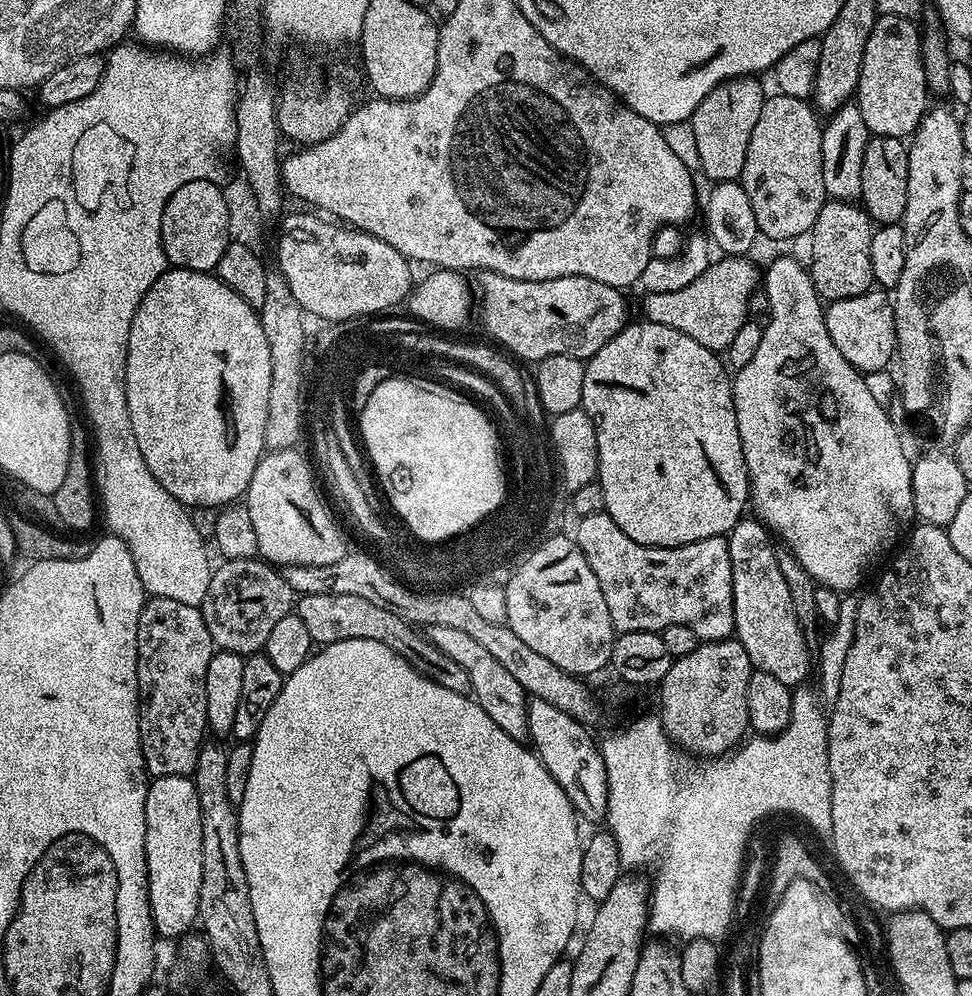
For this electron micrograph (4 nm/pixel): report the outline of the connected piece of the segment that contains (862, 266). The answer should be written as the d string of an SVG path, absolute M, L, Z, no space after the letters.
M825 199L822 210L812 227L812 264L810 271L816 293L825 301L854 298L873 287L873 268L870 266L870 238L874 221L859 203L851 200Z

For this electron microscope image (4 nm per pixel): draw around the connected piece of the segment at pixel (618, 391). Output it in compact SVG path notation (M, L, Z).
M630 322L622 331L614 334L614 338L610 338L610 342L606 342L606 346L602 346L602 350L598 350L598 354L591 356L584 366L580 407L594 422L598 442L598 466L600 467L598 482L602 486L602 494L606 494L604 511L610 518L614 518L614 522L618 522L618 530L622 530L622 534L634 538L634 542L642 542L646 546L655 548L686 546L694 542L702 542L702 538L715 536L727 537L728 531L741 520L750 504L748 467L742 454L742 438L738 434L730 372L728 376L723 362L720 361L721 357L717 353L694 342L694 338L678 330L670 330L670 326L639 323Z

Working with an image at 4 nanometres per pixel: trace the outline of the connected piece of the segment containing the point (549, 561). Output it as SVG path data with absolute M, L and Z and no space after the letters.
M555 534L541 541L544 548L534 549L503 585L506 594L508 628L554 666L572 676L589 678L609 667L612 641L618 633L612 627L602 586L594 578L594 570L586 566L586 558L571 535Z

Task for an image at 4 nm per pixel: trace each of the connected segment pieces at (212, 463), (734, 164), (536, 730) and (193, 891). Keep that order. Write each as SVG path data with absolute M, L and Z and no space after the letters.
M169 267L146 290L142 302L136 307L136 313L130 326L130 342L126 354L126 370L124 371L126 386L126 406L130 410L130 426L134 430L134 439L138 441L138 450L142 450L142 458L146 458L146 466L150 466L150 474L158 478L178 503L192 508L227 506L239 501L250 486L250 478L254 478L254 470L260 457L265 455L264 435L266 434L266 414L270 410L270 346L266 342L266 334L262 330L262 322L257 309L251 308L230 286L226 286L220 277L211 272L195 272L185 268Z
M756 76L723 80L702 98L702 102L698 102L698 110L694 110L690 123L698 146L699 171L705 172L712 182L739 181L742 166L746 166L746 146L750 146L750 134L766 99L766 91L758 81Z
M535 698L528 702L528 734L531 747L540 761L550 770L554 782L566 790L566 798L574 806L577 817L584 820L603 821L608 815L608 779L602 762L599 743L587 732L581 721L574 719L566 710L550 706Z
M157 776L148 785L148 793L146 794L146 826L144 827L146 834L146 870L148 871L148 901L150 902L150 914L152 915L152 923L155 927L157 937L176 936L180 938L189 931L188 928L193 923L197 923L200 915L200 907L198 906L198 898L202 894L202 814L198 806L198 790L196 784L187 776Z

